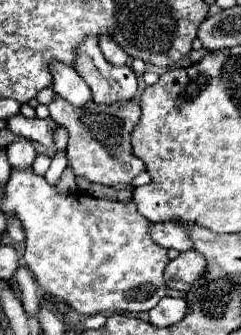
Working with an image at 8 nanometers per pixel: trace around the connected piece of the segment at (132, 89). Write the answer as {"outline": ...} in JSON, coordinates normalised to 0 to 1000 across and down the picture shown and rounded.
{"outline":[[[349,119],[332,137],[332,203],[349,203],[340,233],[382,269],[398,310],[481,310],[548,299],[573,263],[564,221],[548,203],[465,203],[415,143],[407,119]]]}

